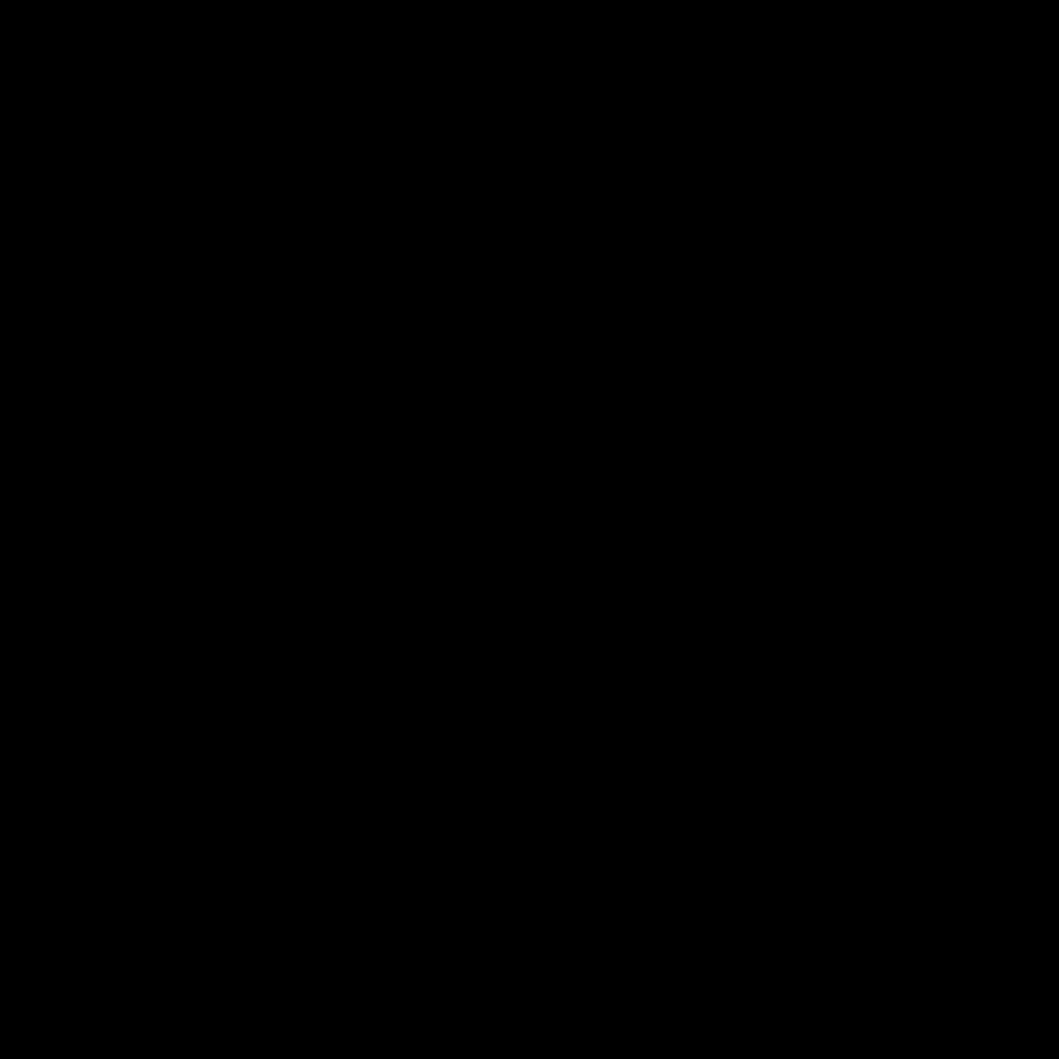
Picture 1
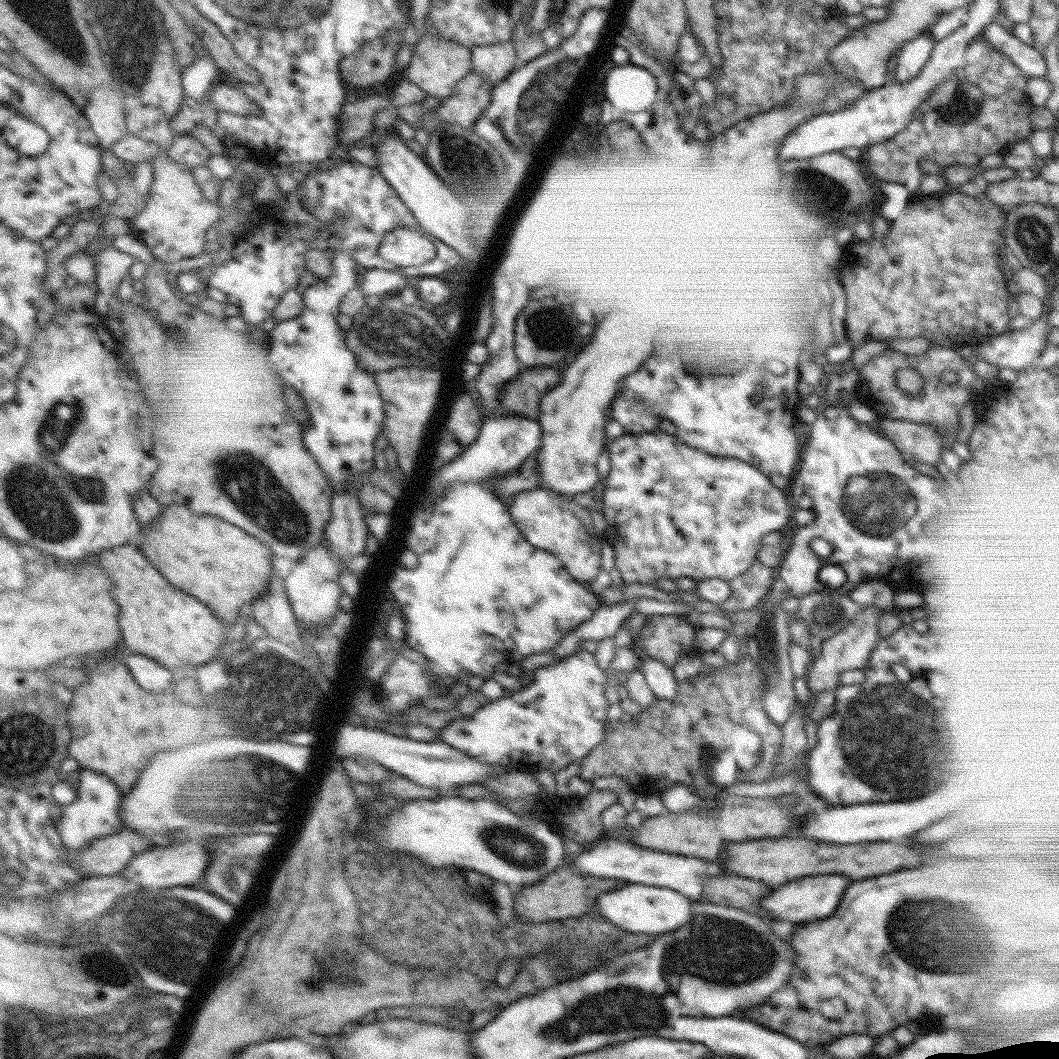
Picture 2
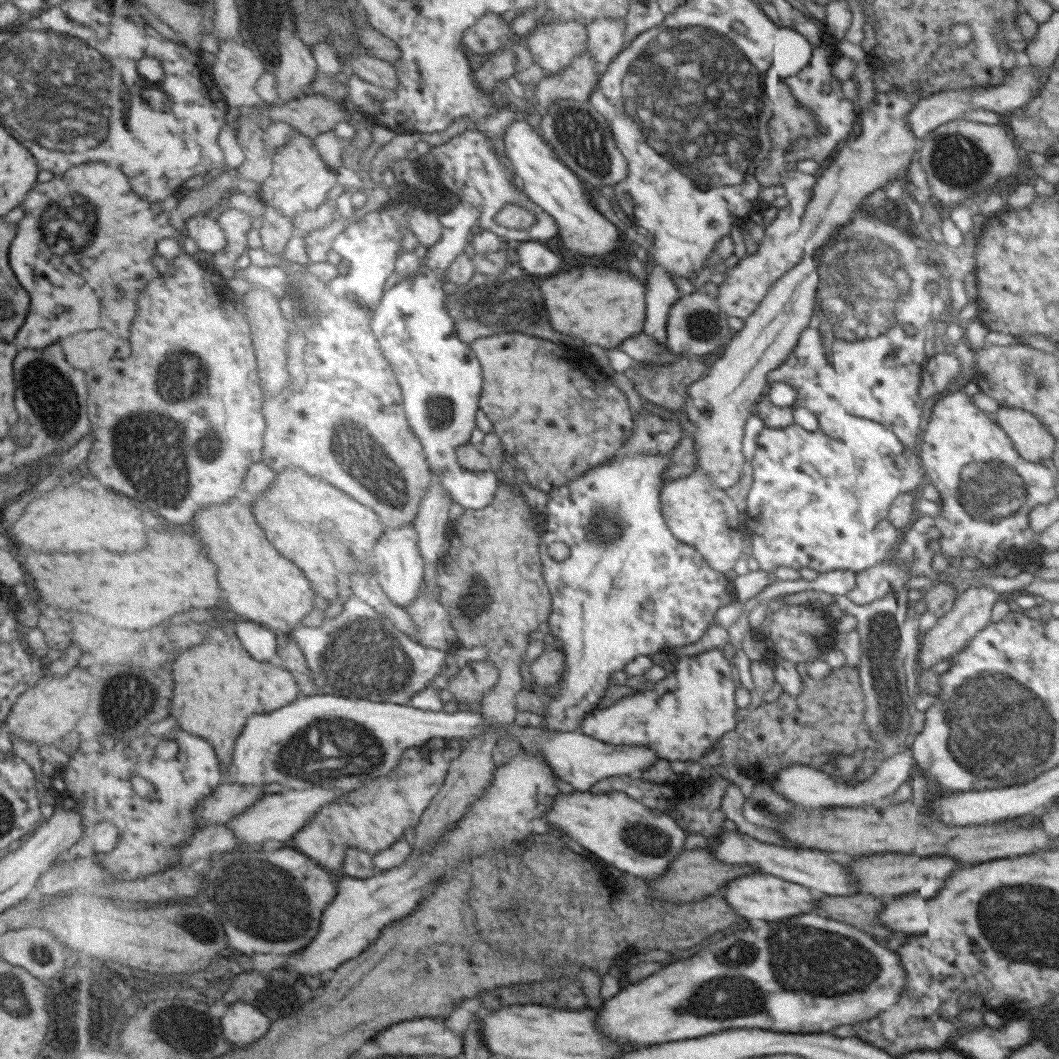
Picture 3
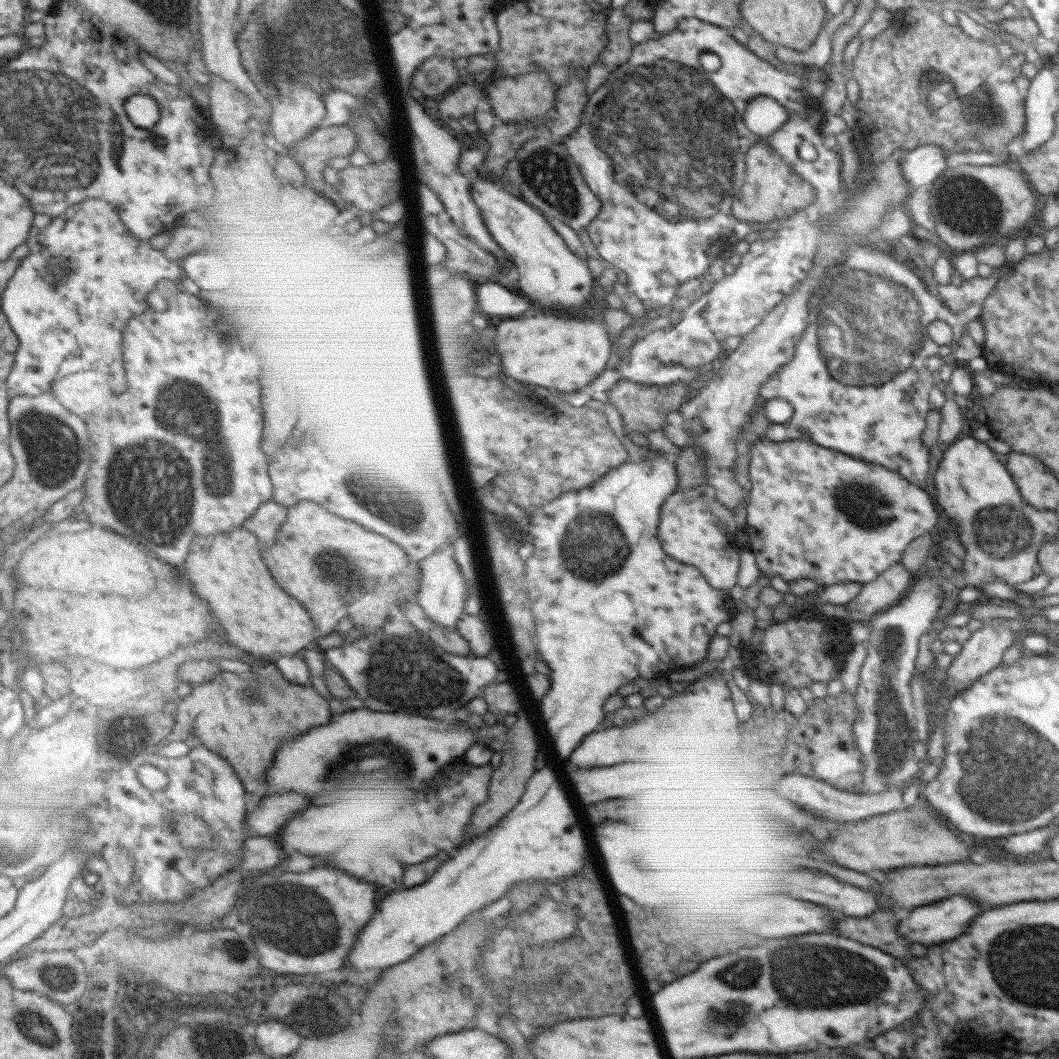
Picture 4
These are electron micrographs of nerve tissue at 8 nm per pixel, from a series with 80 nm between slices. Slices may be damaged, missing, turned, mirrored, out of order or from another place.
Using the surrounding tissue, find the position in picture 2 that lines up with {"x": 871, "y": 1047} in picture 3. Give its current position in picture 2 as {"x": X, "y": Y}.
{"x": 776, "y": 1033}

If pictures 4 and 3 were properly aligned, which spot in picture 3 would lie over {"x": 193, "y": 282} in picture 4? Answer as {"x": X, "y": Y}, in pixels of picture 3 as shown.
{"x": 195, "y": 245}

